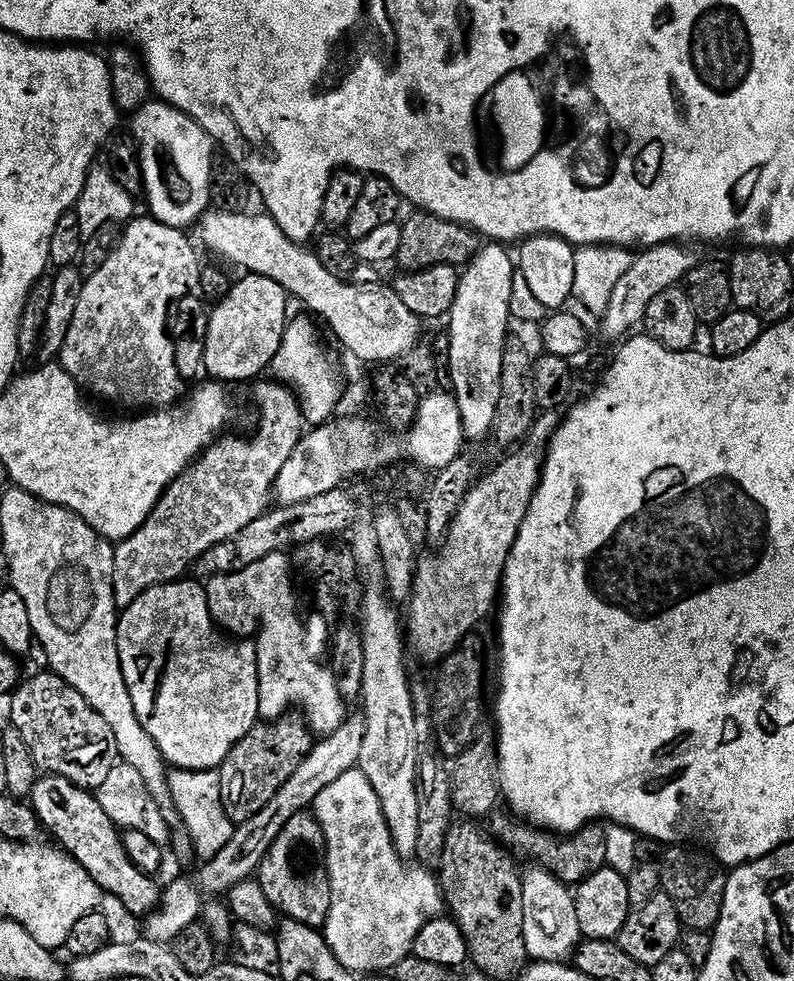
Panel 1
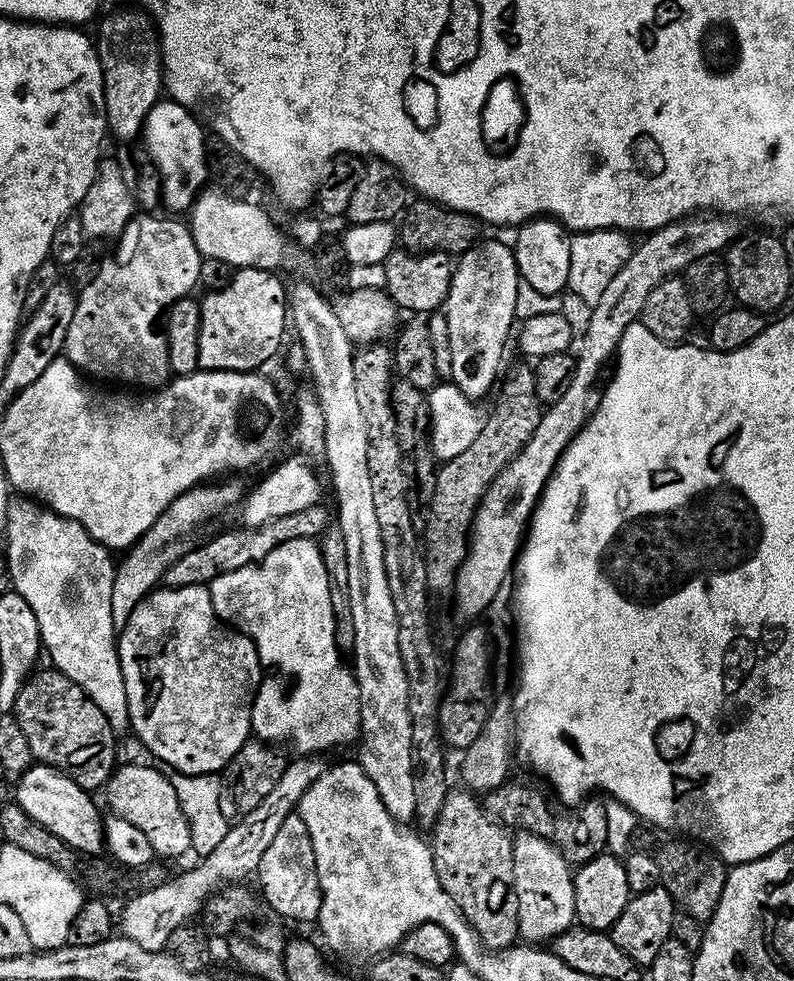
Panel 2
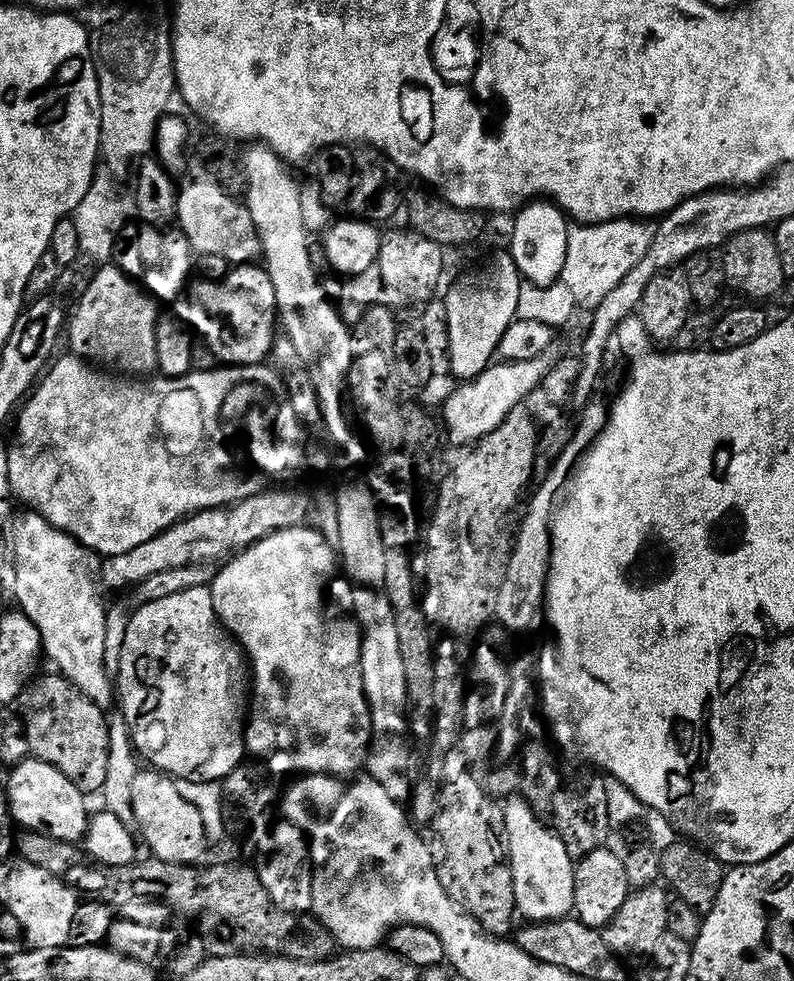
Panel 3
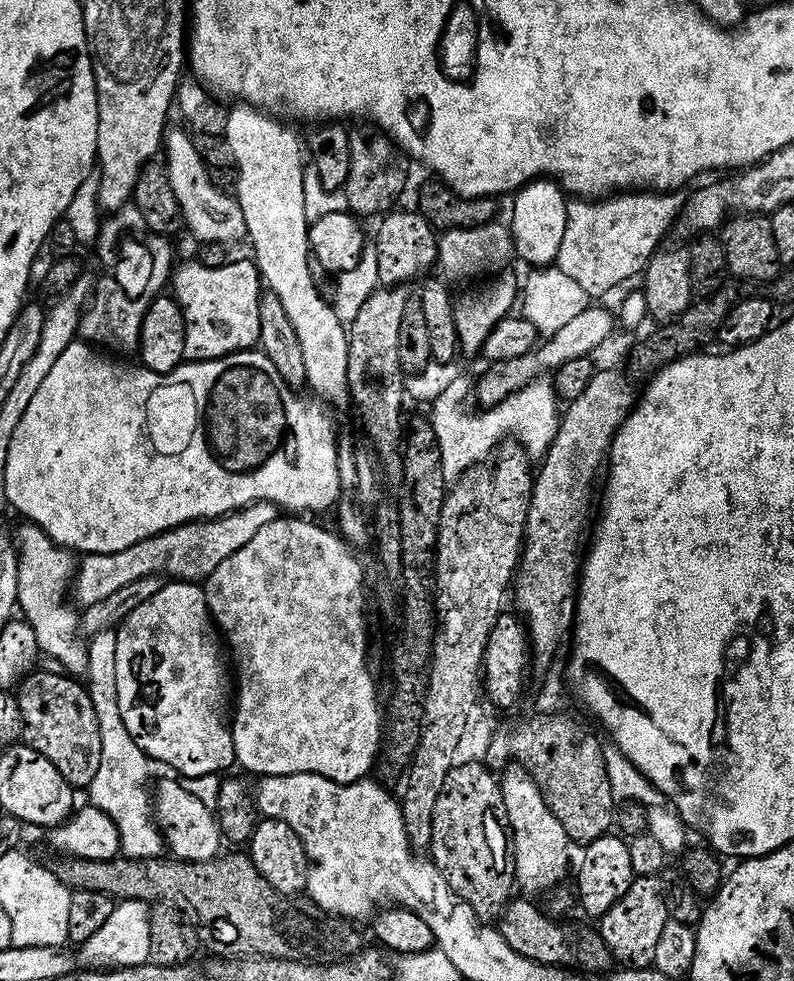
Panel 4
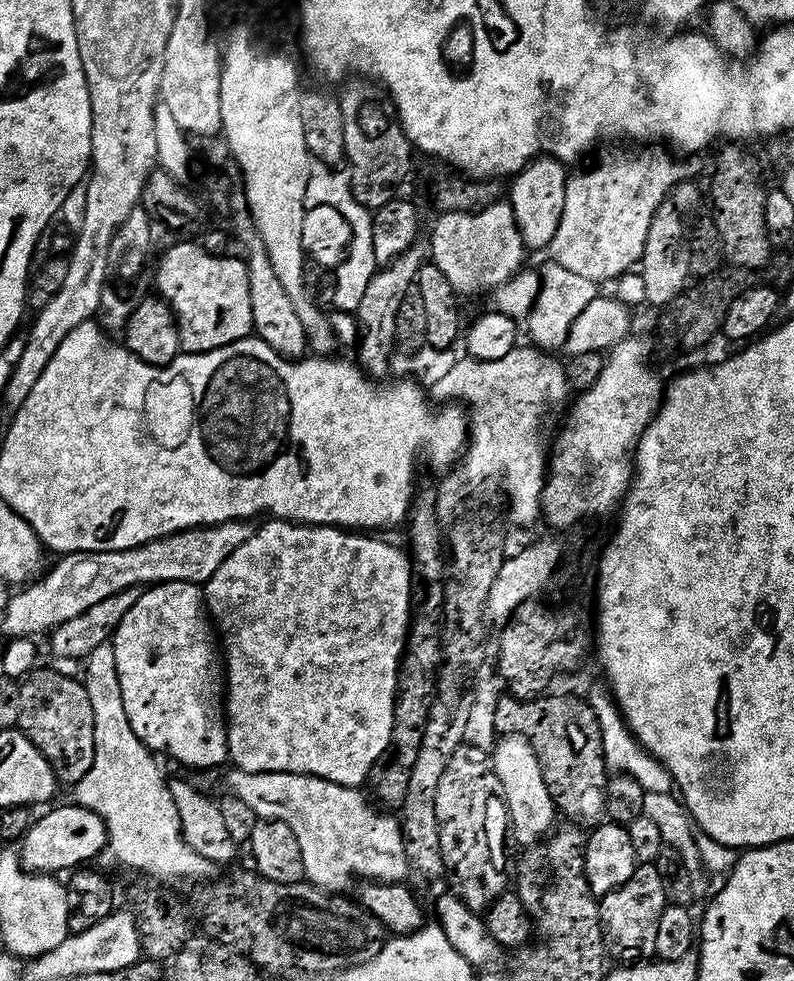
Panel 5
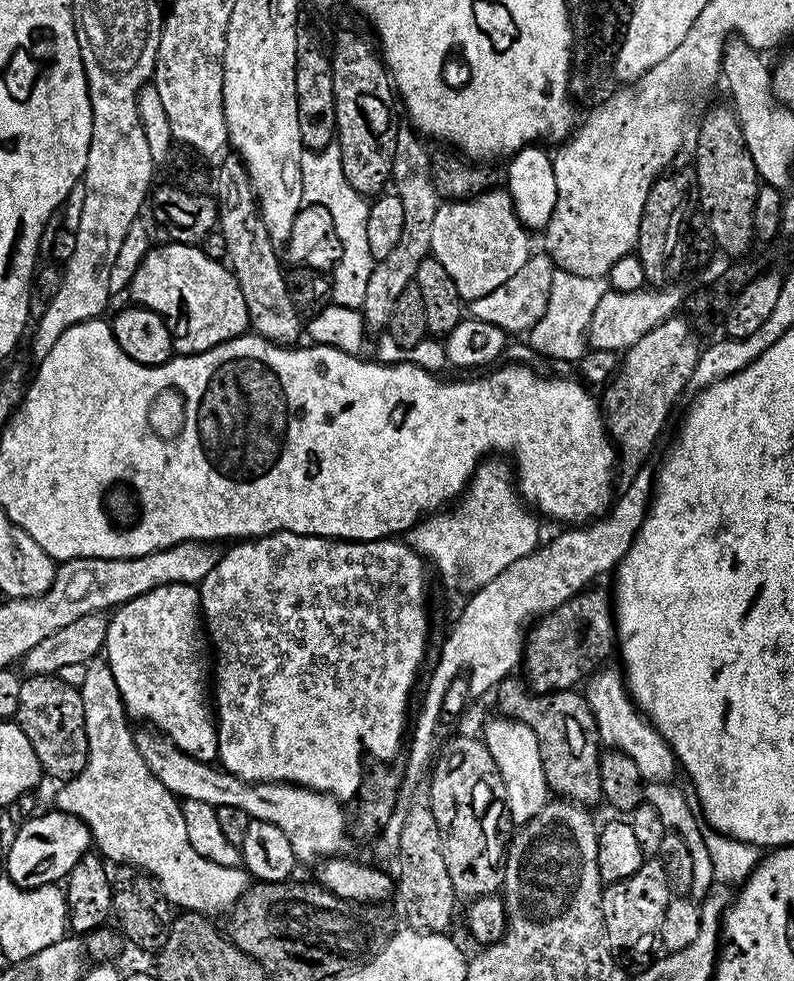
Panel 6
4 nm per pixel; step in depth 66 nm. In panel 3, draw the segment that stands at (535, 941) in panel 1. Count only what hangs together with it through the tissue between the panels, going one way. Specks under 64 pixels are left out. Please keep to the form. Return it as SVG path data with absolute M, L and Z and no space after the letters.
M515 798L503 805L506 834L508 835L508 861L512 864L514 874L514 898L517 913L525 921L533 924L545 924L547 920L562 920L571 917L574 912L574 878L576 864L574 858L566 850L562 838L548 828L537 816L530 805L522 798Z

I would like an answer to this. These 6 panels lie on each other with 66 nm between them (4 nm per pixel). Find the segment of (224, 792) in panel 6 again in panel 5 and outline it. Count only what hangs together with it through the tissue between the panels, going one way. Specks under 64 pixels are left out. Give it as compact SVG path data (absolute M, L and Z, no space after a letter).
M233 771L228 780L228 788L233 797L241 800L261 821L285 824L294 830L298 846L302 852L304 874L313 888L328 894L340 894L352 884L352 876L361 876L364 882L399 884L409 879L410 869L404 853L404 839L400 833L400 822L395 815L375 812L368 805L369 797L355 788L343 788L329 780L319 780L316 776L298 776L285 772L242 772Z

